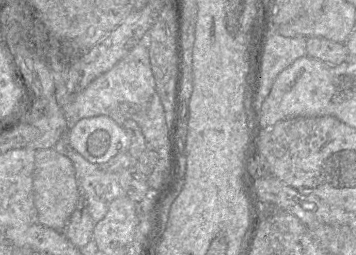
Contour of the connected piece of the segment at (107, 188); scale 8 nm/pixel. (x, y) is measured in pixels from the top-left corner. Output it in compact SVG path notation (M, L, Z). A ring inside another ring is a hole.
M65 141L58 142L51 148L55 148L72 161L80 194L80 206L86 207L95 224L106 215L114 199L127 196L119 184L119 173L103 171L98 164L87 161Z

